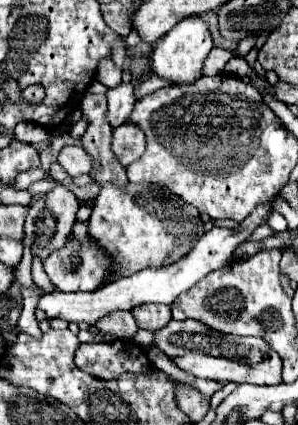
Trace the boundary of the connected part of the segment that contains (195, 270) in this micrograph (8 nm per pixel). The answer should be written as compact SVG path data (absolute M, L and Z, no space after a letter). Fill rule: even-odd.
M267 200L267 202L259 204L255 208L255 212L249 214L237 228L233 228L233 230L229 230L229 228L213 228L211 232L207 232L195 244L195 248L187 256L183 256L181 260L177 260L171 266L141 270L141 272L137 272L133 276L119 278L115 282L103 284L101 288L97 288L97 292L89 292L89 294L87 292L75 292L75 294L53 292L53 294L45 294L39 300L37 308L41 308L47 314L47 318L61 318L61 320L67 320L67 322L77 322L77 324L81 324L81 322L95 324L105 314L115 312L115 310L131 310L135 306L149 304L149 302L155 302L155 304L173 304L173 300L179 294L187 292L203 276L207 276L209 272L225 266L231 260L235 248L239 244L243 244L253 234L253 230L265 220L265 216L271 212L271 208L273 208L273 200Z

